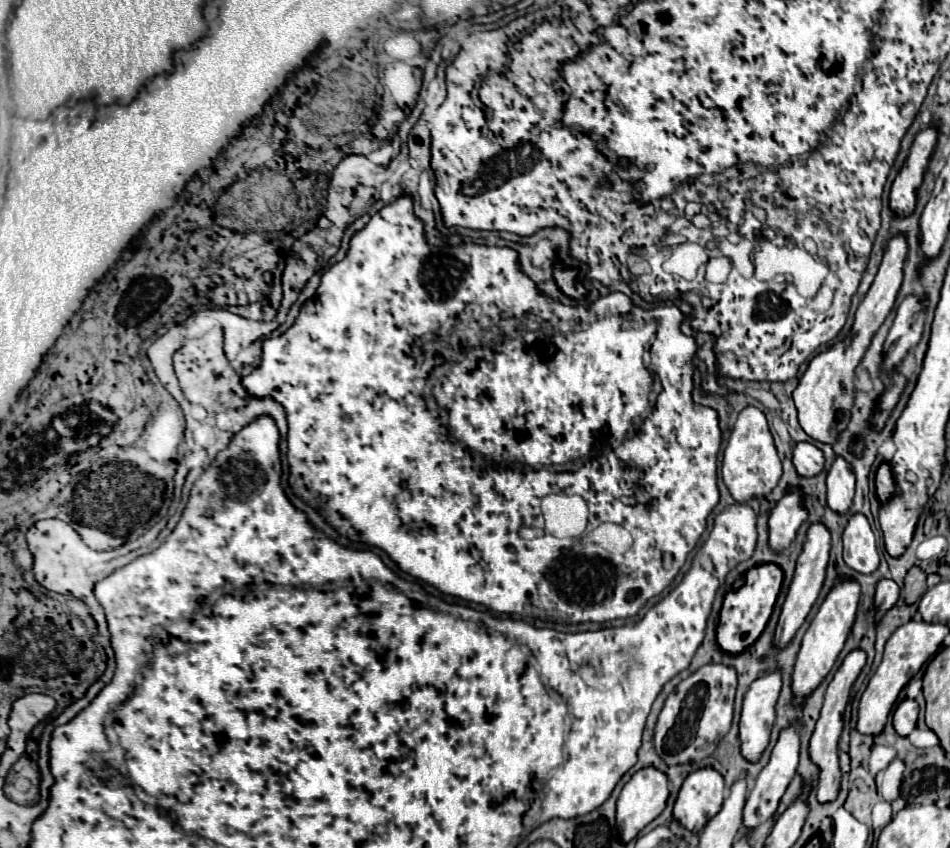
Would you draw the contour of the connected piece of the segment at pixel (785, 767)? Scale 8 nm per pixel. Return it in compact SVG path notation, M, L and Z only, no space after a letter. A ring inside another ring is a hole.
M791 722L787 728L781 730L779 734L779 740L777 744L773 746L771 750L771 758L769 758L769 764L761 770L761 774L757 776L757 782L747 798L747 804L745 804L745 812L743 812L743 824L745 828L759 828L775 810L777 810L777 804L787 788L787 784L791 782L795 770L797 770L797 762L799 762L799 746L801 746L801 734L799 734L799 722Z

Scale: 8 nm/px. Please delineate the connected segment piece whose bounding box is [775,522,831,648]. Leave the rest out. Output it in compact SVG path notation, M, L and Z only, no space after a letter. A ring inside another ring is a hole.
M821 522L811 524L809 530L807 530L807 540L803 544L803 552L797 558L795 576L793 576L793 582L789 586L787 600L783 604L781 618L779 618L777 632L775 632L775 640L777 640L777 644L781 644L781 648L791 642L791 638L795 636L795 632L799 630L799 626L807 618L813 602L819 596L819 590L823 586L823 578L825 578L825 568L827 568L827 562L829 562L829 550L831 550L831 532L829 532L829 528L825 524L821 524Z

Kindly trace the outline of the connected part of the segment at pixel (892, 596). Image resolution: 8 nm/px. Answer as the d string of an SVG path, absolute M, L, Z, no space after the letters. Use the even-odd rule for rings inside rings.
M891 578L879 580L877 594L875 594L875 606L879 610L889 610L889 608L893 608L893 604L897 602L897 598L899 598L899 586L897 586L897 582L891 580Z

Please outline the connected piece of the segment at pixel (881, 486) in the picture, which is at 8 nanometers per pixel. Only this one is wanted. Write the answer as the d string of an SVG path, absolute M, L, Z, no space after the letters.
M881 464L881 468L877 470L877 478L875 478L875 484L877 484L877 496L881 502L885 502L891 494L893 494L893 472L889 468L889 464Z

